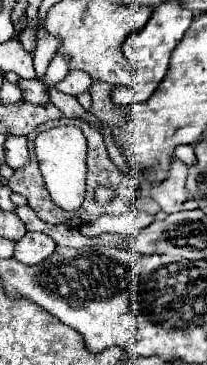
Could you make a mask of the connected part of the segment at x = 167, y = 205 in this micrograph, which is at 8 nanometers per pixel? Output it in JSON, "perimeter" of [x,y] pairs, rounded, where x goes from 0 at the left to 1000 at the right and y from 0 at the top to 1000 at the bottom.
{"perimeter":[[[836,438],[816,460],[816,488],[778,504],[720,515],[720,537],[778,564],[787,581],[865,581],[874,564],[913,548],[913,526],[894,521],[903,455],[865,438]]]}

